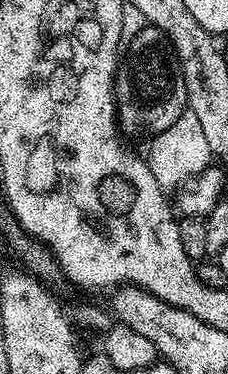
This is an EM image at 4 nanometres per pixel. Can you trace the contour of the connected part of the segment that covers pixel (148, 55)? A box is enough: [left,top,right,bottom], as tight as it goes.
[113,24,187,135]

